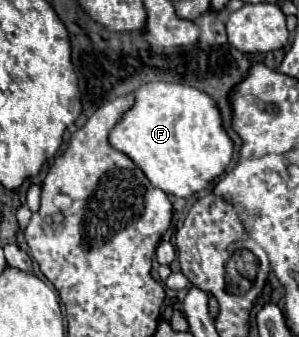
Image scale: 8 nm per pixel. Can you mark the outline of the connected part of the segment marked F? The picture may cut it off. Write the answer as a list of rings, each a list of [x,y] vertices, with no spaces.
[[[146,82],[134,92],[134,106],[122,114],[120,122],[112,128],[108,142],[112,148],[124,152],[156,188],[166,194],[188,198],[204,190],[210,180],[226,170],[232,160],[232,141],[236,153],[242,145],[232,129],[231,106],[226,114],[228,122],[222,112],[221,115],[222,120],[214,100],[192,86]]]

